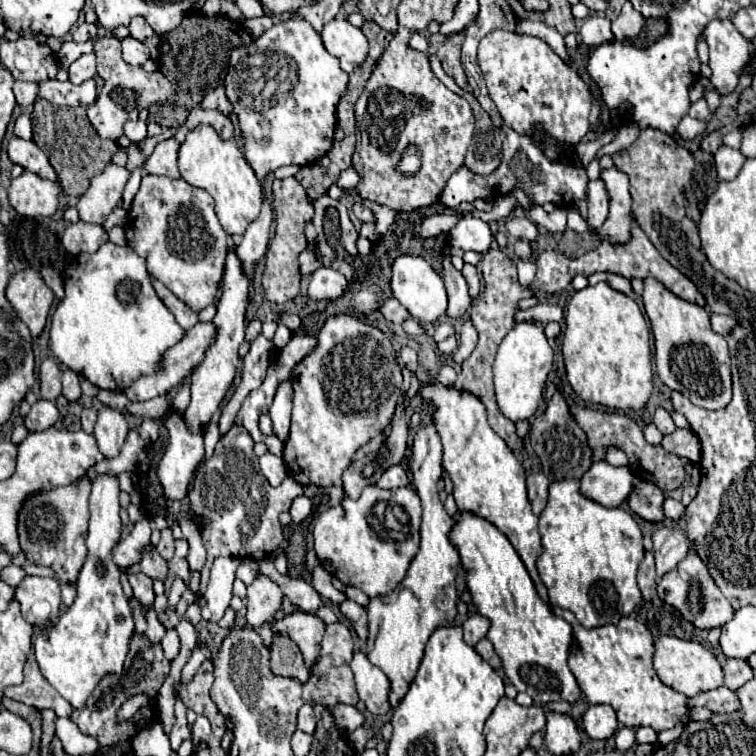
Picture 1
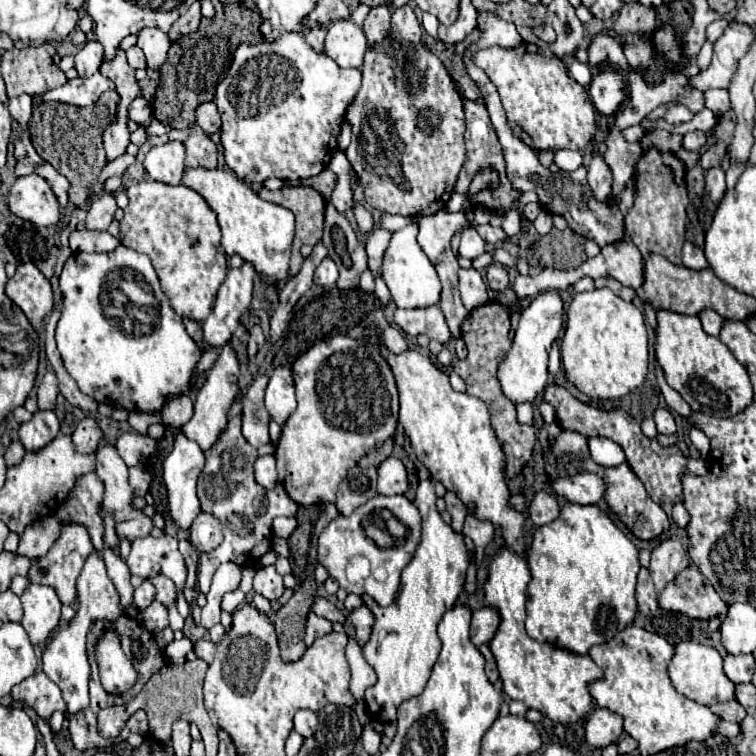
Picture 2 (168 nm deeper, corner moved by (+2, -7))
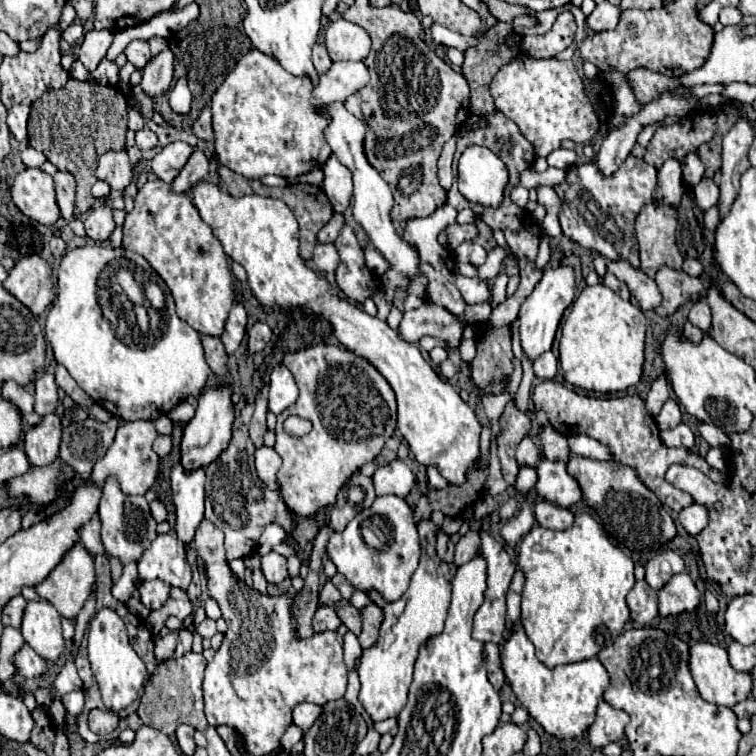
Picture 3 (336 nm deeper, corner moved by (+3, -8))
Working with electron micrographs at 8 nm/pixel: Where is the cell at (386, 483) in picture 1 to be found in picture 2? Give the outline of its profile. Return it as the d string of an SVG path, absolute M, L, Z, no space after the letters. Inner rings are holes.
M390 456L378 466L378 494L394 496L408 490L408 476L402 460Z

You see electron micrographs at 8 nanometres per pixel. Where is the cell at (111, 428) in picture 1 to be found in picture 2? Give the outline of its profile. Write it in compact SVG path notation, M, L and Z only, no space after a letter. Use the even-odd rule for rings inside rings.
M104 444L102 448L98 448L98 452L96 452L96 474L104 482L104 488L106 488L102 508L104 508L106 514L114 516L114 530L116 530L118 538L132 542L136 538L148 536L150 530L154 528L152 520L142 510L136 510L136 506L134 506L134 490L128 484L128 466L118 456L118 452L116 452L114 446Z

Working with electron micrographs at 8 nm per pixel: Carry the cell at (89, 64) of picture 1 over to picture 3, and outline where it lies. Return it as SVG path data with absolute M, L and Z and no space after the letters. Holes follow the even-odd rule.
M107 29L103 31L87 31L85 33L85 39L83 39L83 45L79 49L79 55L77 59L85 65L85 69L89 73L93 73L99 65L99 61L105 57L109 45L113 41L113 33L107 33Z

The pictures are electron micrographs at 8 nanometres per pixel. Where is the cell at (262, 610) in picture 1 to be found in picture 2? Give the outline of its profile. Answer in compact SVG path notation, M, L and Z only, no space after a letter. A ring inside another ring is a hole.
M262 566L254 576L254 592L266 596L268 600L280 598L284 592L282 574L278 574L274 566Z

